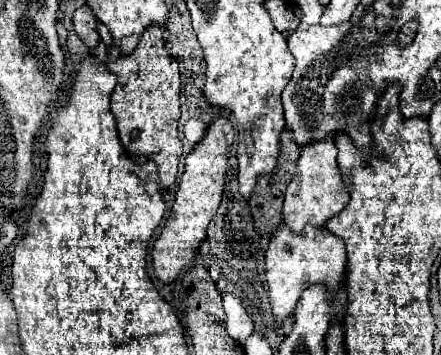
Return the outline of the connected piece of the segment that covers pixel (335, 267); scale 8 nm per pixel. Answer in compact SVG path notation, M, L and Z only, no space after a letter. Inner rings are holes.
M286 223L274 231L274 237L266 249L266 281L270 287L270 303L272 311L278 319L288 319L302 291L316 283L326 283L328 291L338 291L340 279L346 273L346 249L344 241L326 227L304 227L302 233L294 233Z

